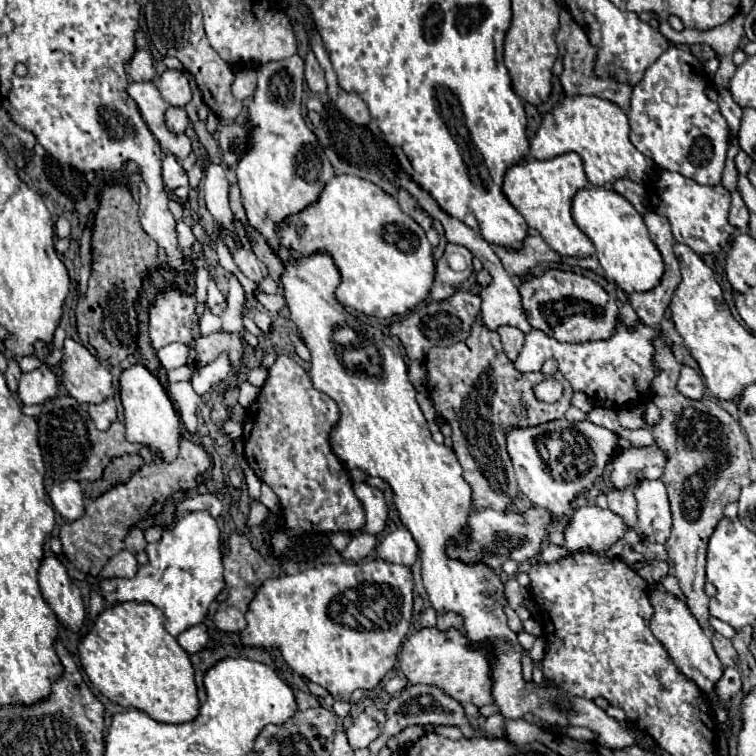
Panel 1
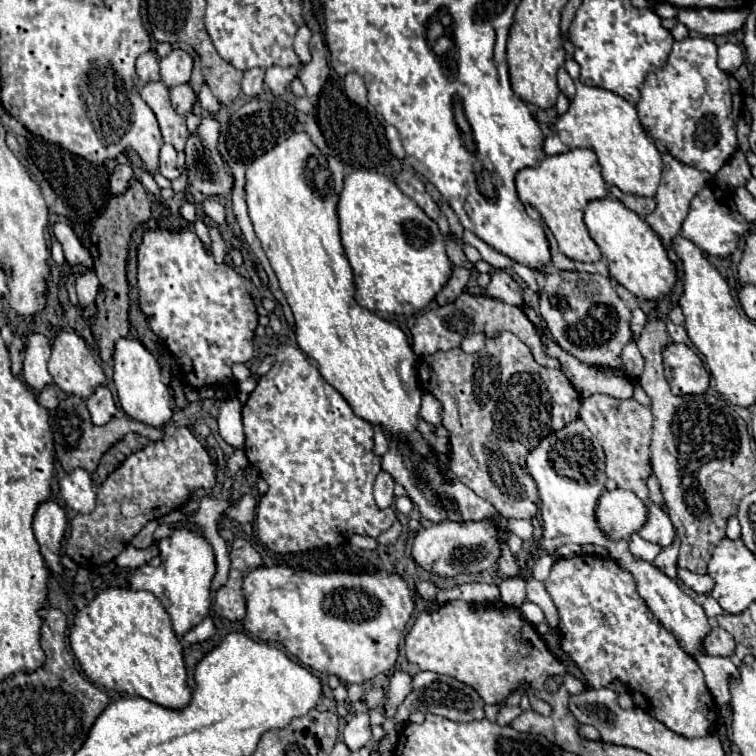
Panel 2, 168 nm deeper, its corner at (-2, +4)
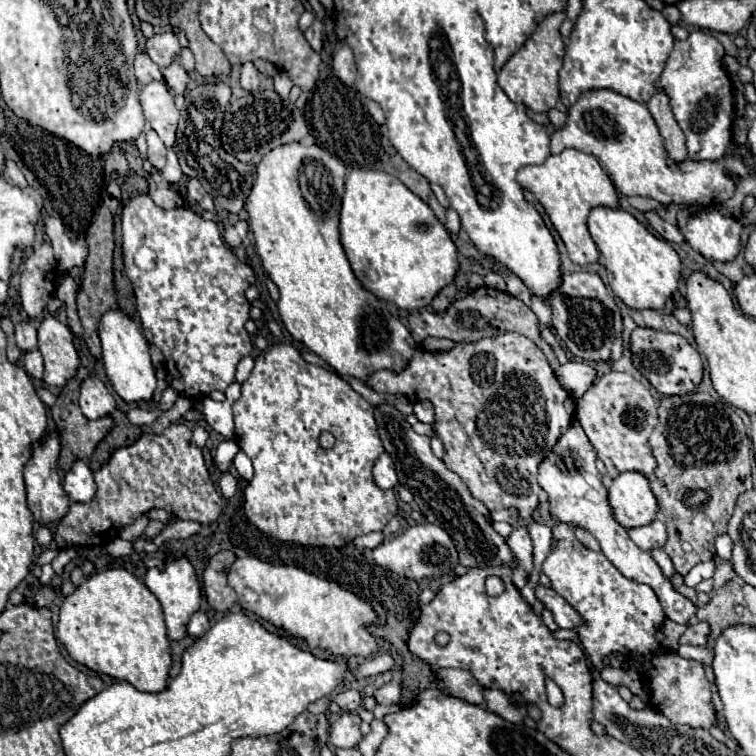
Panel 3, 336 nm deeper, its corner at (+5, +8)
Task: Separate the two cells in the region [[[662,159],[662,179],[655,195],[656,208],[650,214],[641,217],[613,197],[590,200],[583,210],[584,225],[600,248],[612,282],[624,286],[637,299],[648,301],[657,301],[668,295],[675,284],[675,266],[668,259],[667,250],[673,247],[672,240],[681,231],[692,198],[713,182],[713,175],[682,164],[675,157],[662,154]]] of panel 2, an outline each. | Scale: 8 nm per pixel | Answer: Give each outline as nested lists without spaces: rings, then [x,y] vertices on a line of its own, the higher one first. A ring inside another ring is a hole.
[[[662,154],[663,169],[662,179],[658,185],[655,195],[656,208],[650,214],[643,217],[645,222],[656,232],[660,238],[665,250],[670,250],[673,247],[672,240],[679,234],[682,227],[682,222],[686,219],[689,212],[690,202],[692,198],[701,191],[704,186],[713,182],[713,175],[707,172],[701,172],[696,168],[682,164],[677,158]]]
[[[605,197],[590,200],[583,210],[583,219],[590,237],[600,248],[612,282],[624,286],[637,299],[657,301],[670,293],[677,277],[675,266],[668,259],[660,238],[643,217],[627,208],[620,200]]]

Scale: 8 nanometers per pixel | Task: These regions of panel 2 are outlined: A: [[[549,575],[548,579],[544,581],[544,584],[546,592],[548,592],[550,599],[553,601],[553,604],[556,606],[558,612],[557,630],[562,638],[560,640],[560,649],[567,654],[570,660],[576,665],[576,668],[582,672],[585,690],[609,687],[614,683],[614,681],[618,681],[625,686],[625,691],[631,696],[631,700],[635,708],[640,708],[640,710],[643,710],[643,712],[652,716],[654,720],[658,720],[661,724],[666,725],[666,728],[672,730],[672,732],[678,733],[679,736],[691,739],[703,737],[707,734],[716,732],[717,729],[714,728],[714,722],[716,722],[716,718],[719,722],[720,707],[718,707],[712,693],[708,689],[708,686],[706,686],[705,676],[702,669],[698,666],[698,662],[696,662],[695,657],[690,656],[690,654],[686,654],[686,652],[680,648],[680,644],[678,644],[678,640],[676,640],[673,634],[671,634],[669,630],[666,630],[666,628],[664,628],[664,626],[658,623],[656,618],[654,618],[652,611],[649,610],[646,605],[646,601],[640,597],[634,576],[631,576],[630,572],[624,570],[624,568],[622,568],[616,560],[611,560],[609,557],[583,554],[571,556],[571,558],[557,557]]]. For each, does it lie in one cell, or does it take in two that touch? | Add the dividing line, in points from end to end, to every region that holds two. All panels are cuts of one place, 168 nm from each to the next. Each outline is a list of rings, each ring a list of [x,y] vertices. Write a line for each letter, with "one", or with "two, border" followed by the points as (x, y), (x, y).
A: one

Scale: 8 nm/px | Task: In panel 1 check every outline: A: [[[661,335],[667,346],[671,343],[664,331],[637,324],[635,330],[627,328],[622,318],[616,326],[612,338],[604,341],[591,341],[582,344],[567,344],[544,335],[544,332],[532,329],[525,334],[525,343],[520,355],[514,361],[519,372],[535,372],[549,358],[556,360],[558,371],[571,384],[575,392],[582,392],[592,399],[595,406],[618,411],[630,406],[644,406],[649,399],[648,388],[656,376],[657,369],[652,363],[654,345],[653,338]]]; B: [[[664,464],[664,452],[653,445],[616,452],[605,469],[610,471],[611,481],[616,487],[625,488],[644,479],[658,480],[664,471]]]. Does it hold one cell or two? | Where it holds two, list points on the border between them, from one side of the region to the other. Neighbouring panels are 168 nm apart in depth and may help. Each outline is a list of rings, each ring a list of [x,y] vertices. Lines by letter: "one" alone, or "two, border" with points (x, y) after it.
A: one
B: one

